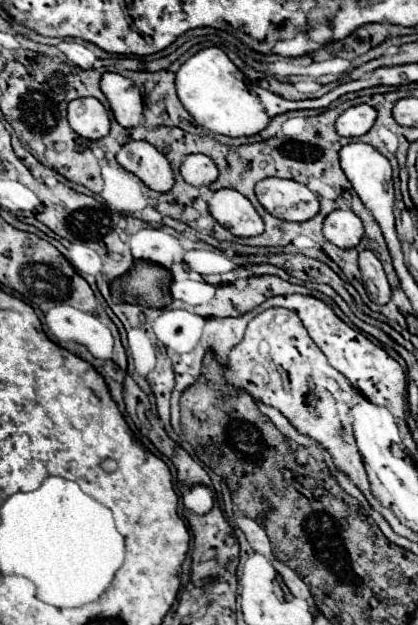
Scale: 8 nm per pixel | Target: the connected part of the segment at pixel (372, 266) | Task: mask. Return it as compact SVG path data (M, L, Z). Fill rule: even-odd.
M361 250L359 268L363 272L363 284L365 284L367 292L371 294L371 300L375 304L387 304L391 298L391 288L389 288L389 282L385 278L379 258L371 250Z

